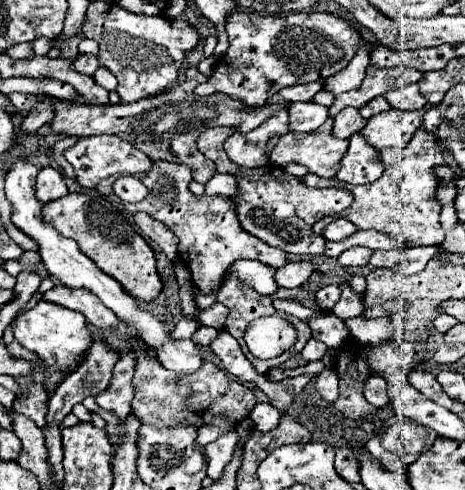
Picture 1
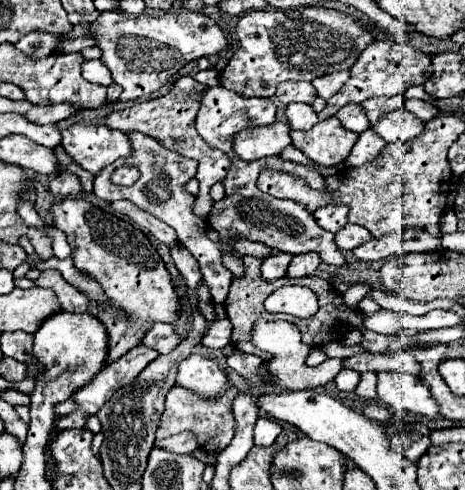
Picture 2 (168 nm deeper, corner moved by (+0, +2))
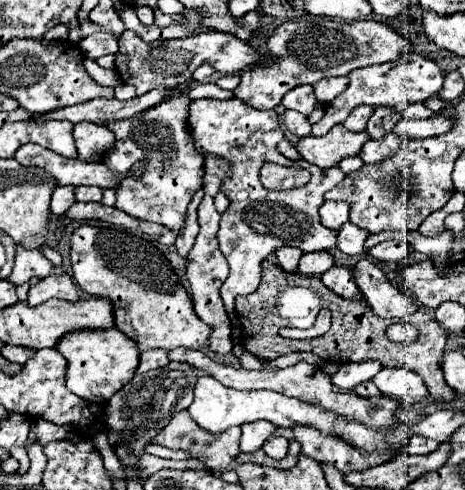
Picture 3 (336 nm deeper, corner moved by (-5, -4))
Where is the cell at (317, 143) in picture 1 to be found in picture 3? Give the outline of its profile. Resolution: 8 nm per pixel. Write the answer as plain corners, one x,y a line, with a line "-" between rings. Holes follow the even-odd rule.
335,125
323,137
303,137
297,143
301,157
321,169
335,167
341,159
357,155
361,147
369,141
367,131
349,131
343,125

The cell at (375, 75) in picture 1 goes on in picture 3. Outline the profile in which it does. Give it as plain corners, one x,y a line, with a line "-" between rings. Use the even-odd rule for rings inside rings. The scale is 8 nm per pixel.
409,53
409,55
401,55
399,61
395,63
385,63
385,65
369,65
369,67
361,67
359,71
351,71
349,77
349,85
347,89
337,95
331,103
327,103
323,107
325,115
319,123
313,125
311,135
321,137
325,133
329,133
329,129
337,123
343,123
347,119
347,115
351,113
351,109
355,109
357,105
387,105
387,107
395,107
399,103
417,103
417,101
425,101
431,95
439,93
443,87
443,71
429,59
417,55
417,53

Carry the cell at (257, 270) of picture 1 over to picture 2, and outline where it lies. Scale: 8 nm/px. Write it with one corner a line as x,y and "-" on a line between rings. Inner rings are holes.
276,253
276,255
270,255
266,259
262,259
262,279
264,281
276,281
280,277
286,275
286,269
288,269
288,263
290,263
290,255
288,253

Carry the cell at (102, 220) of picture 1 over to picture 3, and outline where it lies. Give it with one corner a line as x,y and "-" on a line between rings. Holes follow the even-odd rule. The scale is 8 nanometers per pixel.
83,225
71,235
71,267
73,267
75,281
83,291
113,301
115,327
123,331
127,337
131,337
133,341
137,341
139,351
157,349
157,347
167,351
177,347
205,349
209,345
211,327
195,315
193,301
187,295
185,287
179,283
179,277
171,269
165,255
149,241
117,229
97,229
91,225

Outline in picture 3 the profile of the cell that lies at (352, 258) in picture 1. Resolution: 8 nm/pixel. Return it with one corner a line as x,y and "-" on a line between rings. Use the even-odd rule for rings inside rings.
385,241
385,243
379,243
371,249
371,257
375,261
401,261
407,256
407,253
412,251
412,247
409,247
407,243

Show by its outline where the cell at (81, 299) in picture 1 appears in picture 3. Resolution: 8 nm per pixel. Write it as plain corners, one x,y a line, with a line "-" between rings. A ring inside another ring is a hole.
63,273
63,275
49,275
41,279
35,287
29,289
27,293
27,305
37,307
45,303
47,299
65,299
65,301
79,301
77,287
73,279

